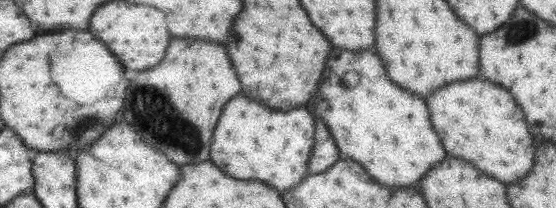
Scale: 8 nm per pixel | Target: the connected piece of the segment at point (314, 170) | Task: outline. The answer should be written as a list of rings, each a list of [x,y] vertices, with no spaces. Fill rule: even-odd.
[[[320,117],[314,118],[314,128],[314,142],[307,164],[309,176],[323,173],[333,163],[343,158],[326,123],[323,123]]]

